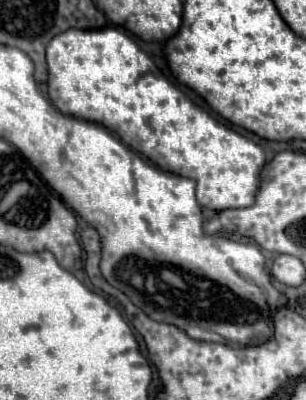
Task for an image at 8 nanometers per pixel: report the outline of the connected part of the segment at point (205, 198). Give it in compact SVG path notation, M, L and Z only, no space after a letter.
M70 28L50 40L46 62L48 96L60 112L98 122L162 170L196 180L198 202L208 210L254 204L260 170L266 164L264 150L192 104L123 29Z

